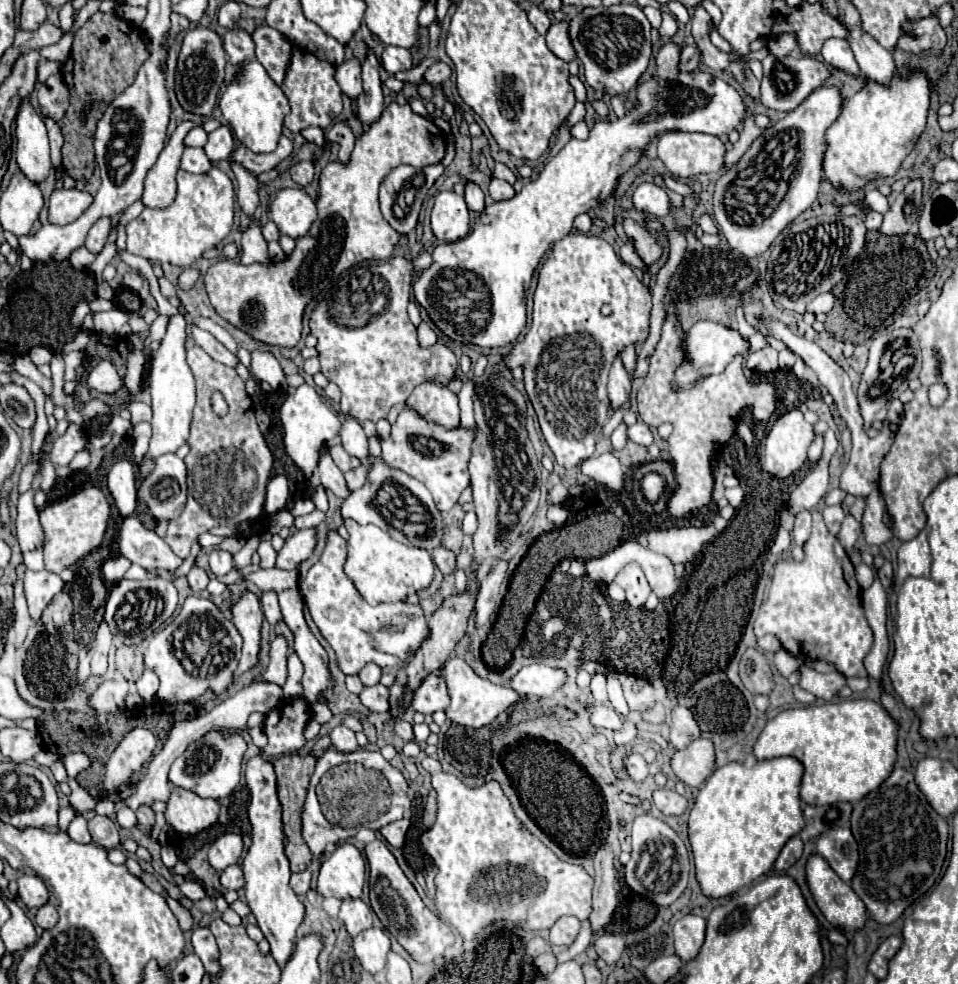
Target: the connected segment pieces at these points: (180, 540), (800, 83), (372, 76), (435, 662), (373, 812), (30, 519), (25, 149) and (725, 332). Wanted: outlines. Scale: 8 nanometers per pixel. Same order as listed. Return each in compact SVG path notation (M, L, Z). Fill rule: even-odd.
M200 346L188 348L188 364L198 386L198 404L190 428L190 454L184 458L188 468L188 502L184 512L170 520L164 542L182 560L190 556L190 548L198 534L216 526L238 526L262 512L266 500L266 484L272 476L272 454L254 418L252 400L244 382L234 368L212 360ZM220 390L230 396L230 412L218 418L210 408L210 394Z
M768 54L762 60L762 66L764 66L764 78L762 78L762 88L760 88L760 94L762 94L760 100L770 110L786 110L786 112L794 110L806 96L810 96L828 78L828 66L812 56L776 58Z
M366 48L366 60L362 62L362 80L364 92L358 96L358 118L362 120L364 128L376 122L382 114L382 80L380 80L380 62L372 48Z
M474 580L472 588L470 588L466 594L454 594L452 598L444 600L442 608L436 610L436 612L430 616L430 620L428 620L428 636L424 638L422 646L416 650L416 656L414 656L406 666L400 668L400 672L398 672L396 680L394 680L394 684L390 686L390 704L392 704L392 714L394 714L394 718L402 718L402 714L404 714L404 710L408 708L408 702L410 702L410 698L412 698L412 692L420 686L420 682L422 682L432 670L438 670L438 668L446 662L446 658L448 658L448 654L454 650L456 642L464 636L466 622L468 622L468 618L470 618L470 614L472 614L472 608L474 608L476 590L478 590L478 580Z
M328 750L322 758L318 758L310 778L306 800L302 806L302 838L308 844L312 858L316 860L328 844L348 840L350 834L356 834L358 828L370 826L372 822L380 822L380 826L384 826L388 822L400 820L408 810L408 782L380 752ZM317 785L318 790L315 790ZM316 794L318 800L314 802Z
M40 474L34 478L32 488L28 492L24 492L18 500L18 516L16 516L16 536L20 542L22 552L30 552L36 550L40 546L44 546L46 542L46 534L42 530L40 518L38 518L38 510L34 506L34 490L40 486Z
M22 100L20 112L16 116L16 138L18 138L18 166L30 178L30 182L40 184L50 176L50 144L44 122L40 114Z
M706 320L696 322L688 330L682 346L688 350L688 362L684 362L676 370L676 384L680 388L692 386L696 382L696 378L700 378L700 376L708 376L708 374L722 372L734 356L738 356L738 354L740 356L746 356L750 352L748 340L736 328L730 328L730 326L722 324L722 322L706 322Z

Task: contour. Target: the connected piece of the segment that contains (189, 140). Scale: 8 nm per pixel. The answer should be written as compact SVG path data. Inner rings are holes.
M196 126L188 132L188 136L184 138L186 146L204 146L206 144L206 132L202 126Z

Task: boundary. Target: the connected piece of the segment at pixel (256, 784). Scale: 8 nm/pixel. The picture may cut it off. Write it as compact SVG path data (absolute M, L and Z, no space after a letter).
M256 756L248 762L246 766L246 784L250 790L250 806L248 806L248 818L252 824L252 846L246 854L246 858L242 860L242 870L244 870L244 890L246 890L246 900L248 906L252 910L252 914L258 920L260 930L264 932L264 938L270 942L270 950L274 960L280 964L280 968L286 966L286 962L290 960L290 956L294 954L294 942L296 942L296 932L304 920L304 904L302 900L294 894L294 890L290 888L290 868L288 868L288 860L284 856L284 832L282 832L282 808L278 802L278 794L276 794L276 774L272 772L272 764L264 764L262 756Z

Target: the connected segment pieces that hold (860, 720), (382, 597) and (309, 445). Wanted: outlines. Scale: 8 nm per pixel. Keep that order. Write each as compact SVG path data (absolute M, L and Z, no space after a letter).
M846 700L840 704L806 706L780 712L772 718L754 744L756 760L792 756L802 762L804 776L800 800L810 806L858 802L876 790L896 762L896 724L872 700Z
M354 520L344 522L350 538L348 538L348 558L344 564L346 576L354 582L354 588L366 602L382 604L382 602L398 602L406 600L410 594L418 594L426 590L434 580L434 560L428 550L404 546L394 542L390 534L380 530L378 526L360 526Z
M304 384L304 386L296 388L294 394L290 394L284 400L282 410L280 410L280 418L282 418L282 426L284 426L284 446L286 446L288 456L296 462L298 468L304 470L308 482L312 486L316 486L320 480L318 480L318 476L312 476L312 474L318 464L318 454L320 454L320 448L328 440L338 436L341 429L338 414L324 404L324 400L318 396L318 392L310 384Z

